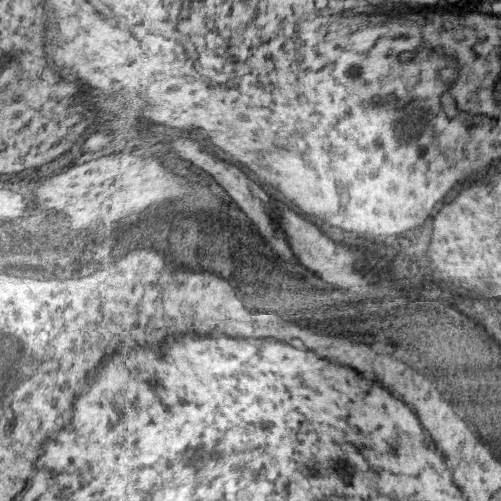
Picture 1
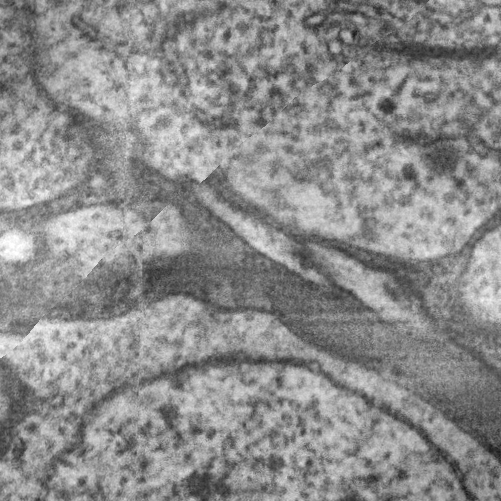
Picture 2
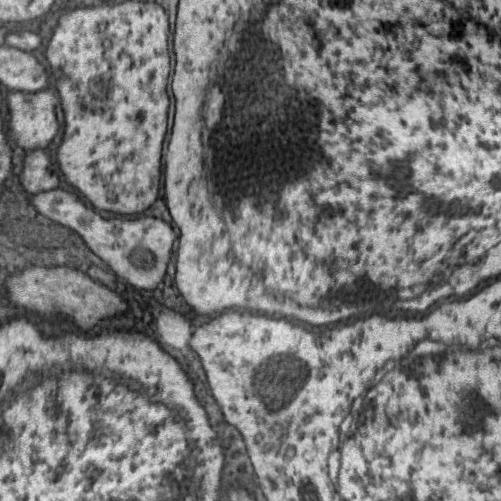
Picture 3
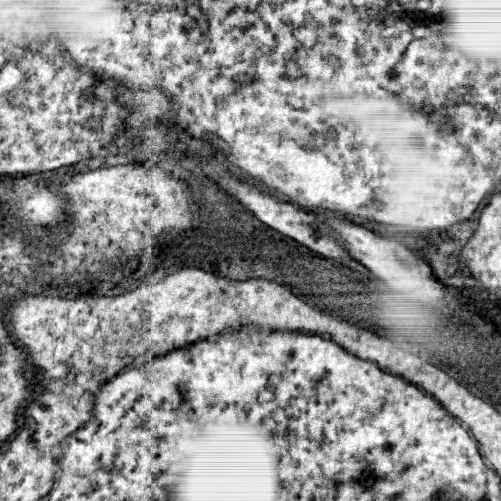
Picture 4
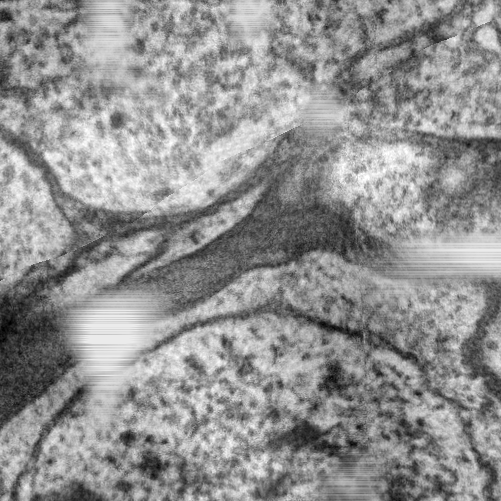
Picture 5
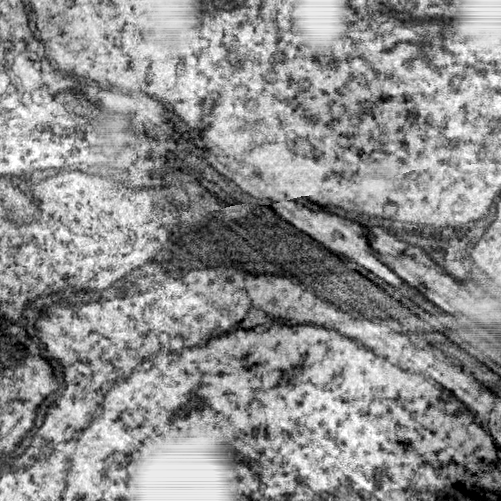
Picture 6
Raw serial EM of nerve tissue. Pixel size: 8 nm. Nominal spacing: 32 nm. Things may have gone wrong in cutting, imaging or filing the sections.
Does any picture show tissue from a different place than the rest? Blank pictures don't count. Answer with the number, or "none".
3

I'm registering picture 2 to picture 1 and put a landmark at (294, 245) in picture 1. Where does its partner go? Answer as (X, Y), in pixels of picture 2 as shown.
(323, 270)

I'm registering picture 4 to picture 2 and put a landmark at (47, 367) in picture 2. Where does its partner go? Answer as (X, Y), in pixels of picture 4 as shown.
(59, 345)

